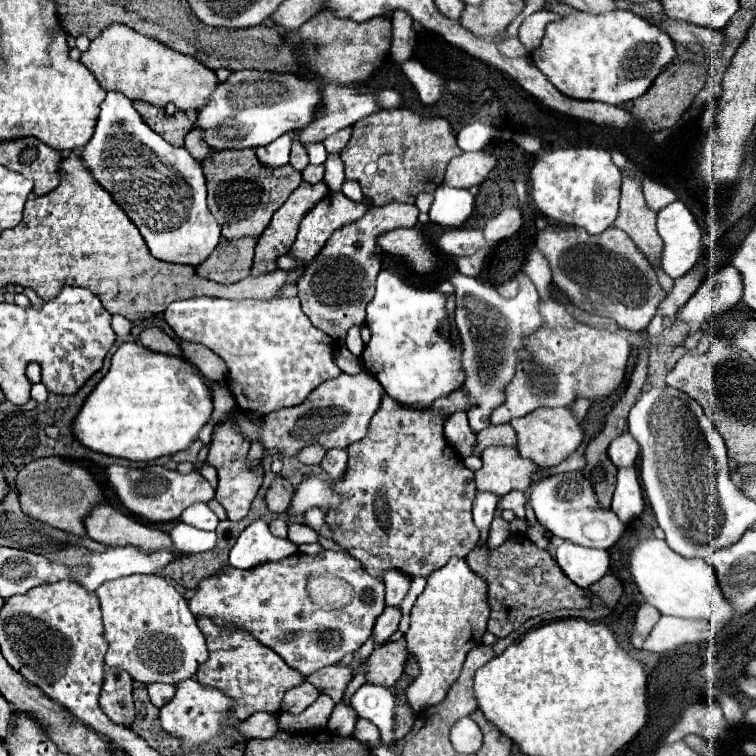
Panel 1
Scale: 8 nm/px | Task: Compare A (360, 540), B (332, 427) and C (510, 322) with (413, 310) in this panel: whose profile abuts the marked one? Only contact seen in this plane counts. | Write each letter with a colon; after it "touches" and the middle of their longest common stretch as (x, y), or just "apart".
A: touches (393, 398)
B: touches (376, 379)
C: touches (462, 365)

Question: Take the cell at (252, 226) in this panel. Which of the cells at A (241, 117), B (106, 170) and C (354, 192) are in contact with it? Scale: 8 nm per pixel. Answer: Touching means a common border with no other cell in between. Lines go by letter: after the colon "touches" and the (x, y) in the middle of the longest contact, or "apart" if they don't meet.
A: touches (235, 149)
B: touches (206, 200)
C: apart

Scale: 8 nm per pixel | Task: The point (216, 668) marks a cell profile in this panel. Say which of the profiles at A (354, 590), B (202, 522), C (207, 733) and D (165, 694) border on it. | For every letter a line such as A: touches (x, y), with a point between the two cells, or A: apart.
A: touches (255, 640)
B: apart
C: touches (223, 694)
D: apart

